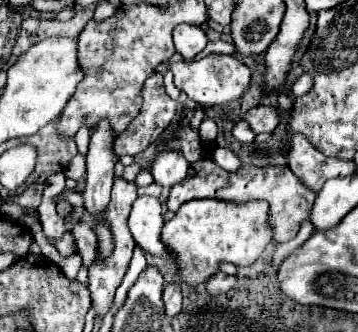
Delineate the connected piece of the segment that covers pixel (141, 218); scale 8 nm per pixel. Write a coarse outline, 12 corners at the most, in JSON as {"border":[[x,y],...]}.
{"border":[[159,198],[133,202],[129,228],[143,250],[173,264],[161,242]]}

